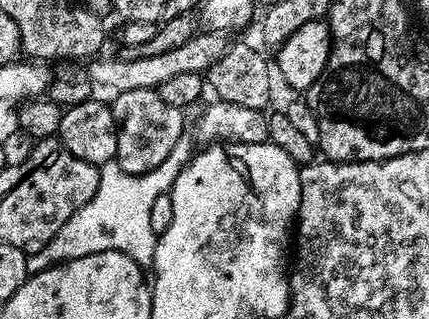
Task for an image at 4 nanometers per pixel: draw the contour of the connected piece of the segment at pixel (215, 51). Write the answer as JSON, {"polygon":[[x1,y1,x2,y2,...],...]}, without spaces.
{"polygon":[[198,31,189,42,177,46,177,50,169,50,165,54,157,54,153,58,141,58,136,60,103,60,95,58,86,65,85,71,92,85,96,89,104,88,115,96,125,94,129,90,145,90,153,88,158,90,161,82,167,82,173,78,173,74,203,74,210,68,217,58,221,58,229,47,229,40,221,32]]}

